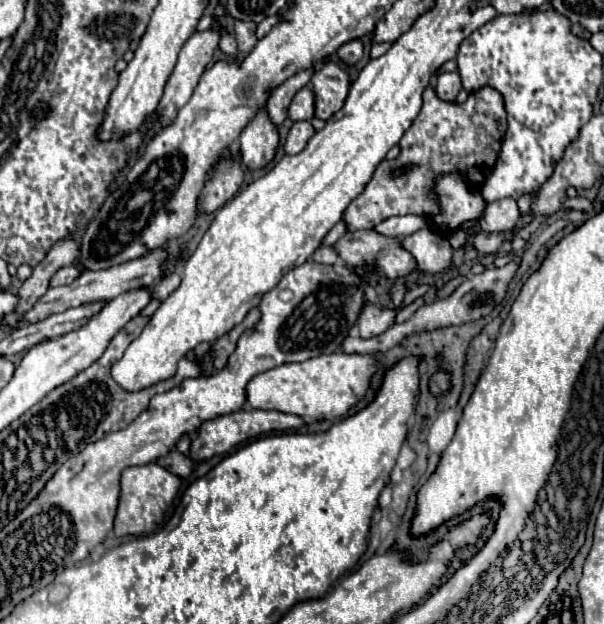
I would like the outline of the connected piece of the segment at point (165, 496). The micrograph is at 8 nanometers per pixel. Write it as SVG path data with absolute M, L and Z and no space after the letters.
M157 463L125 469L121 477L121 497L119 497L117 517L115 517L115 535L117 537L140 536L157 531L165 519L165 511L169 509L169 505L179 493L179 487L181 487L181 479L175 477L171 471L159 467Z

